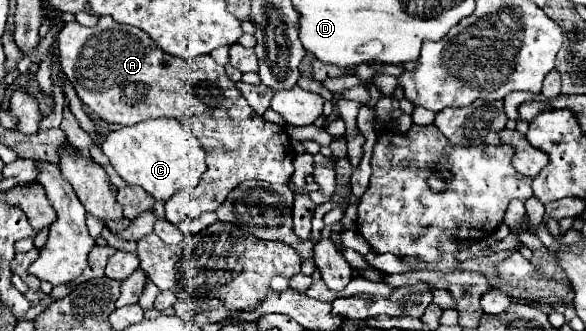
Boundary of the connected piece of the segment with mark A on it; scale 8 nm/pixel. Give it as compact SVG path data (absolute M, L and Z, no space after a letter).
M98 17L98 23L94 27L82 27L76 21L64 25L64 29L58 33L58 61L66 79L76 89L80 101L88 105L94 113L98 113L104 121L114 125L136 125L146 119L170 117L178 119L200 141L202 149L206 151L208 169L204 171L196 189L184 193L180 199L178 195L174 195L164 205L166 219L174 225L188 217L194 219L202 213L216 211L224 203L226 195L242 181L258 179L268 183L288 183L294 173L296 153L292 153L292 145L284 129L258 117L246 103L242 93L236 89L236 85L228 79L224 67L218 65L210 55L196 57L194 61L170 57L160 49L154 49L150 37L146 37L146 33L142 33L140 29L118 25L112 17Z

